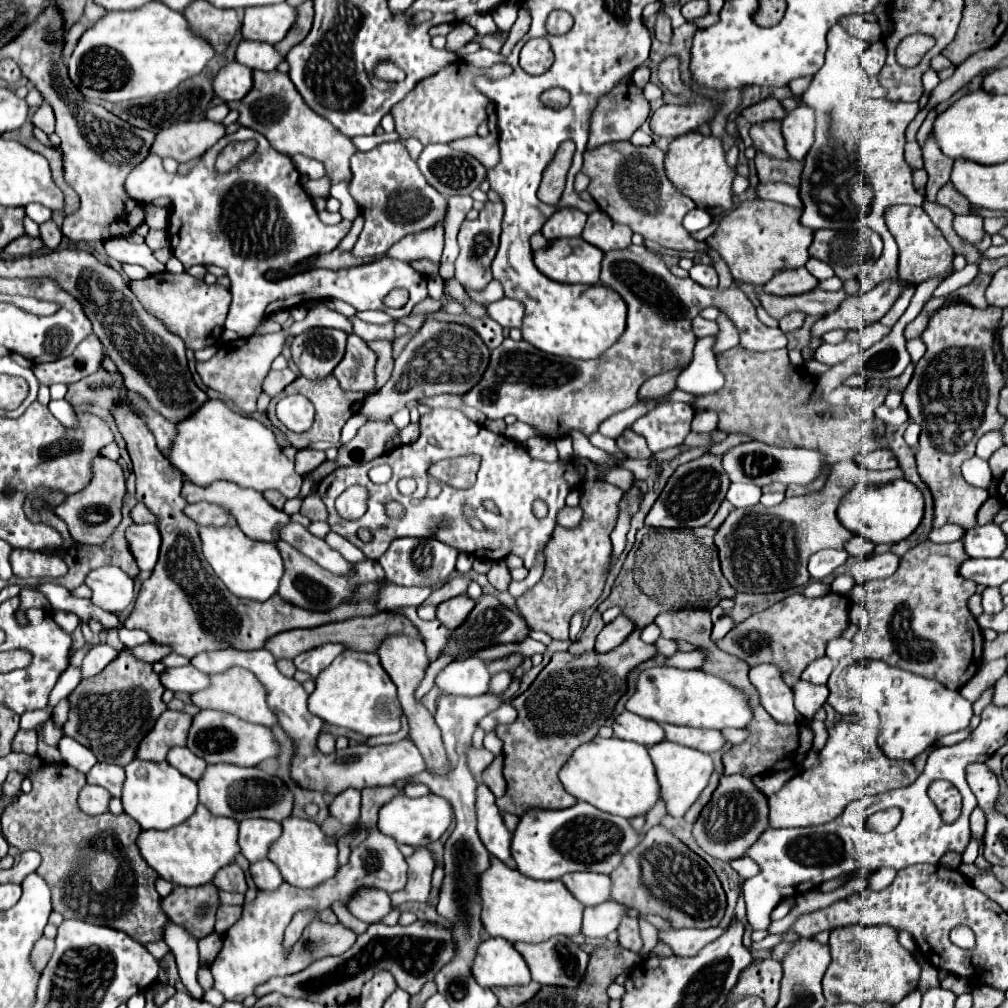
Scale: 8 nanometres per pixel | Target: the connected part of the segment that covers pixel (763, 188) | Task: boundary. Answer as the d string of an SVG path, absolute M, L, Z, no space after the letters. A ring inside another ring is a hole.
M758 183L756 197L760 197L760 199L776 199L778 203L784 203L784 205L802 207L798 187L784 185L784 183Z

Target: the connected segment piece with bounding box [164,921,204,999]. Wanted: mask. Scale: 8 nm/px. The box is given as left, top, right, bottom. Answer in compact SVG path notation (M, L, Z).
M168 921L164 925L164 943L170 947L170 951L176 957L178 973L180 973L180 979L186 985L188 993L194 999L202 999L204 991L196 981L196 971L200 967L200 963L198 963L198 941L194 937L190 937L186 933L186 929Z

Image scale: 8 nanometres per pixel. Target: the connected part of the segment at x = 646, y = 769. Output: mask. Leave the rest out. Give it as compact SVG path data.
M594 737L592 741L574 749L572 757L560 769L560 781L578 801L586 801L600 811L626 819L646 815L660 799L660 787L648 749L640 743L622 741L616 737Z

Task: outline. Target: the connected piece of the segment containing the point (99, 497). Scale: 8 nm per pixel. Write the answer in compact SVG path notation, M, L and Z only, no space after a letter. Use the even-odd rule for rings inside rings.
M96 457L96 461L92 461L92 481L86 485L86 489L74 493L74 497L66 497L64 503L54 507L54 513L62 521L66 521L74 541L86 545L102 545L112 535L112 531L122 521L120 509L122 509L122 497L126 493L124 481L126 481L124 471L116 461L110 461L106 457Z

